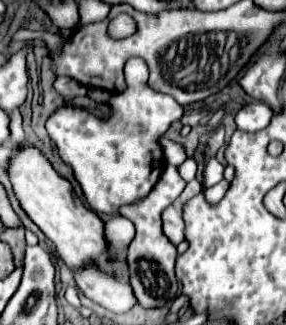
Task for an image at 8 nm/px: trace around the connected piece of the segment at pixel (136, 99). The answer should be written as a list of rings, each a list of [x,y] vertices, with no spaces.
[[[130,59],[124,73],[128,89],[110,101],[114,111],[108,121],[86,111],[64,107],[46,123],[52,143],[58,147],[62,161],[72,167],[90,209],[100,215],[118,213],[122,205],[148,195],[166,167],[158,137],[184,115],[184,107],[174,97],[148,87],[148,67],[144,61]]]

